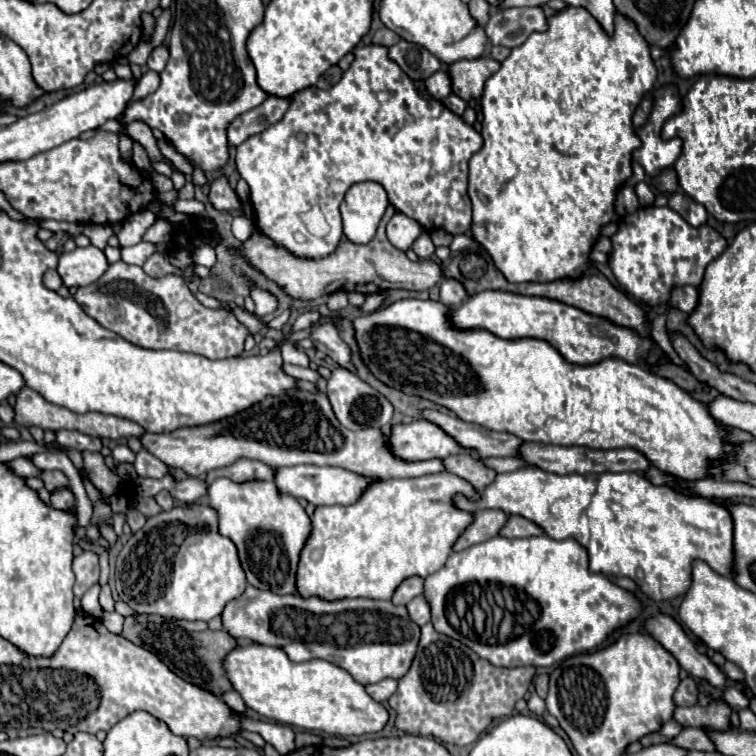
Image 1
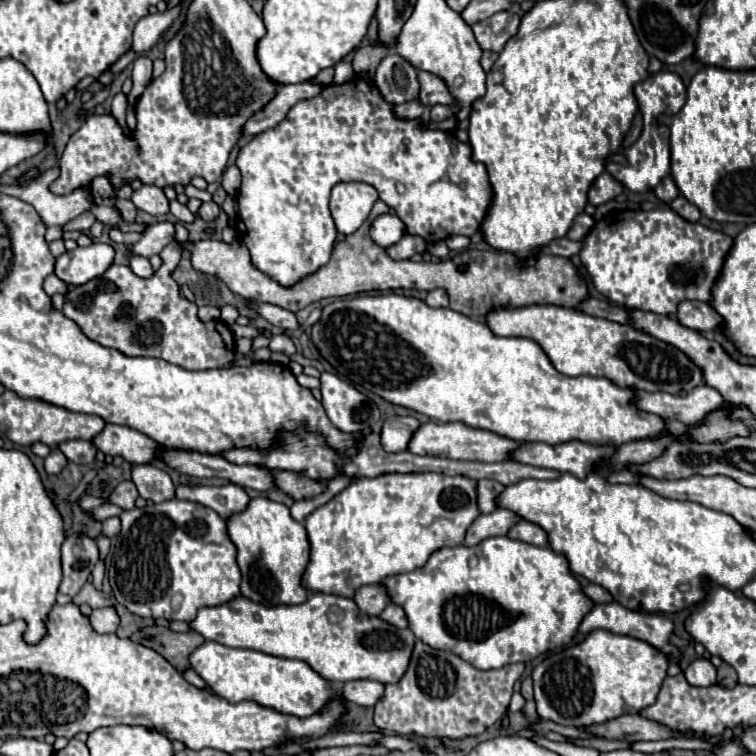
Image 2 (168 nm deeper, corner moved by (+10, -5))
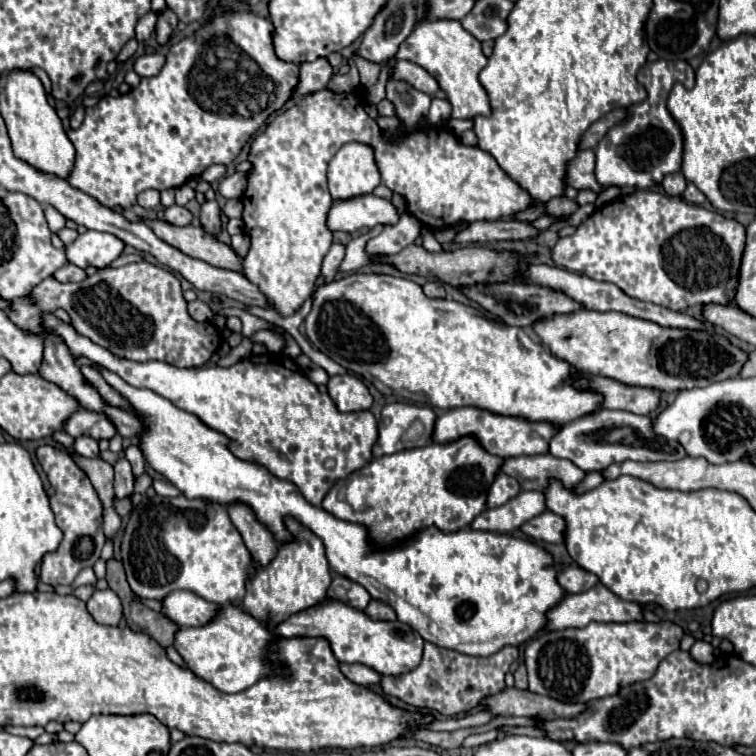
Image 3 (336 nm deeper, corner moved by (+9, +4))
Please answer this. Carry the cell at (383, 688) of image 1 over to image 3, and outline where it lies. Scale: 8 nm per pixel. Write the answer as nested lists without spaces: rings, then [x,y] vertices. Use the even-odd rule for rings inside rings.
[[[355,663],[355,665],[341,665],[341,671],[343,671],[343,675],[349,681],[353,681],[357,685],[363,685],[363,687],[373,687],[381,679],[381,675],[377,671],[373,671],[367,665],[359,665],[359,663]]]

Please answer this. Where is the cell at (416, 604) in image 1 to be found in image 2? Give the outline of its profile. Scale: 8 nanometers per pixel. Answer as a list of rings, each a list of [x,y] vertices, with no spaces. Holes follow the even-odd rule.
[[[388,604],[388,606],[382,610],[380,618],[382,618],[384,622],[390,622],[392,626],[398,626],[398,628],[408,628],[406,614],[404,614],[404,610],[402,610],[400,606],[396,606],[396,604]]]

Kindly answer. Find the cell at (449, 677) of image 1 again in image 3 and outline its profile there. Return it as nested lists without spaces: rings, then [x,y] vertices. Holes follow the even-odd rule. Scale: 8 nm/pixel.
[[[425,643],[421,663],[413,671],[401,677],[391,677],[391,675],[381,677],[381,687],[385,695],[397,697],[399,701],[415,709],[439,713],[445,717],[465,715],[471,709],[477,709],[483,699],[507,689],[505,675],[517,657],[519,657],[517,647],[501,649],[491,657],[467,657],[463,653],[455,653],[451,649],[443,649],[433,643]]]

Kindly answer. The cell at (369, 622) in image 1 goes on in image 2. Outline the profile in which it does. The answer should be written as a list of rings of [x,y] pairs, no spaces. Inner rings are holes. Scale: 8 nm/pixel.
[[[314,592],[298,606],[262,606],[244,596],[226,604],[198,610],[190,628],[204,640],[222,642],[224,646],[252,648],[280,658],[304,660],[314,672],[328,682],[348,682],[370,678],[392,684],[402,678],[408,668],[414,634],[382,622],[378,616],[362,616],[352,598]]]

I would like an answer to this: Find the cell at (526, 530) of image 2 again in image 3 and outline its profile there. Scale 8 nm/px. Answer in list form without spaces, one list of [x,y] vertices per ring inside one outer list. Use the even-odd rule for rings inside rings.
[[[543,511],[537,517],[523,523],[521,531],[537,541],[563,543],[563,519],[551,511]]]

